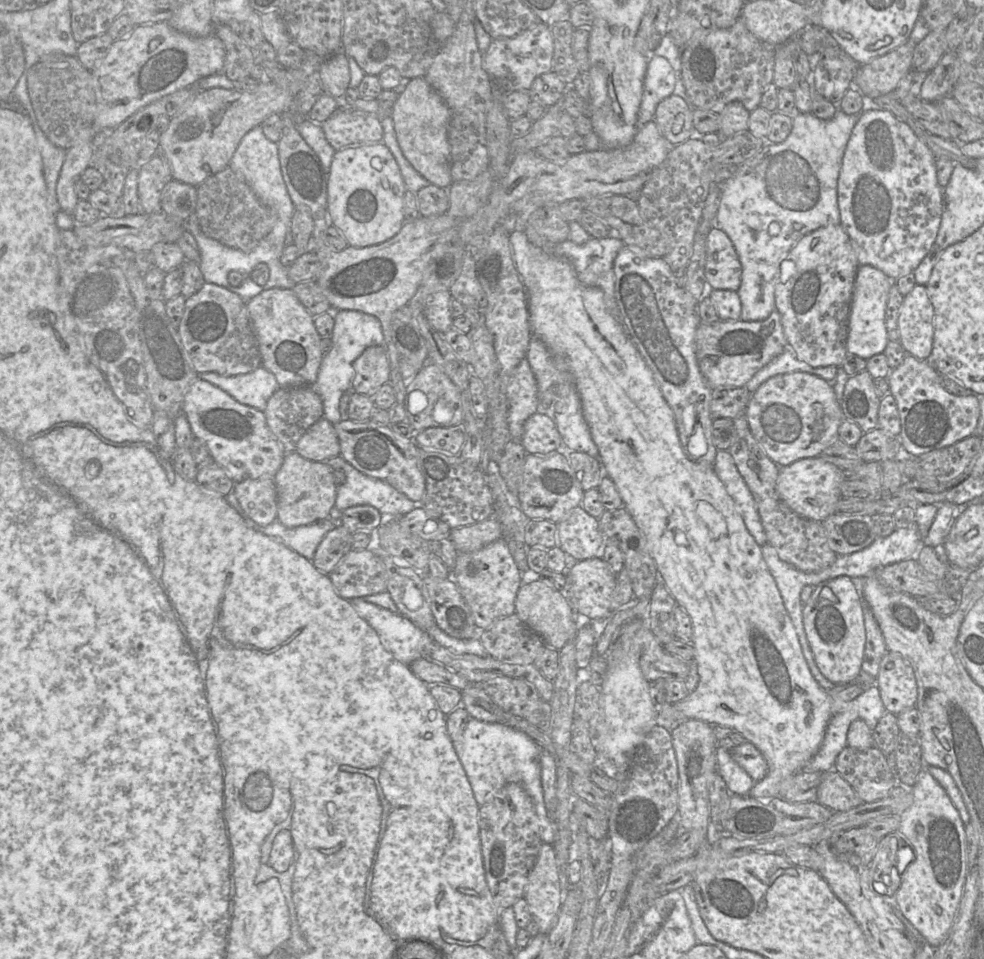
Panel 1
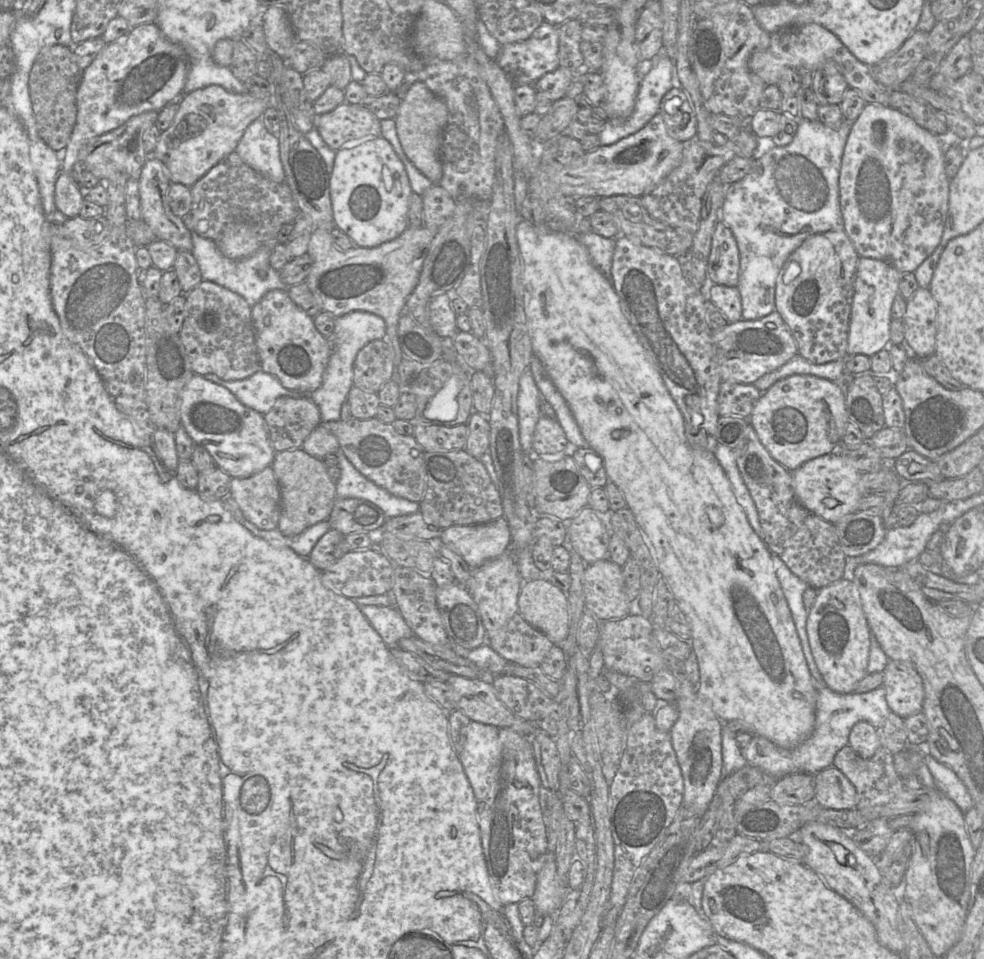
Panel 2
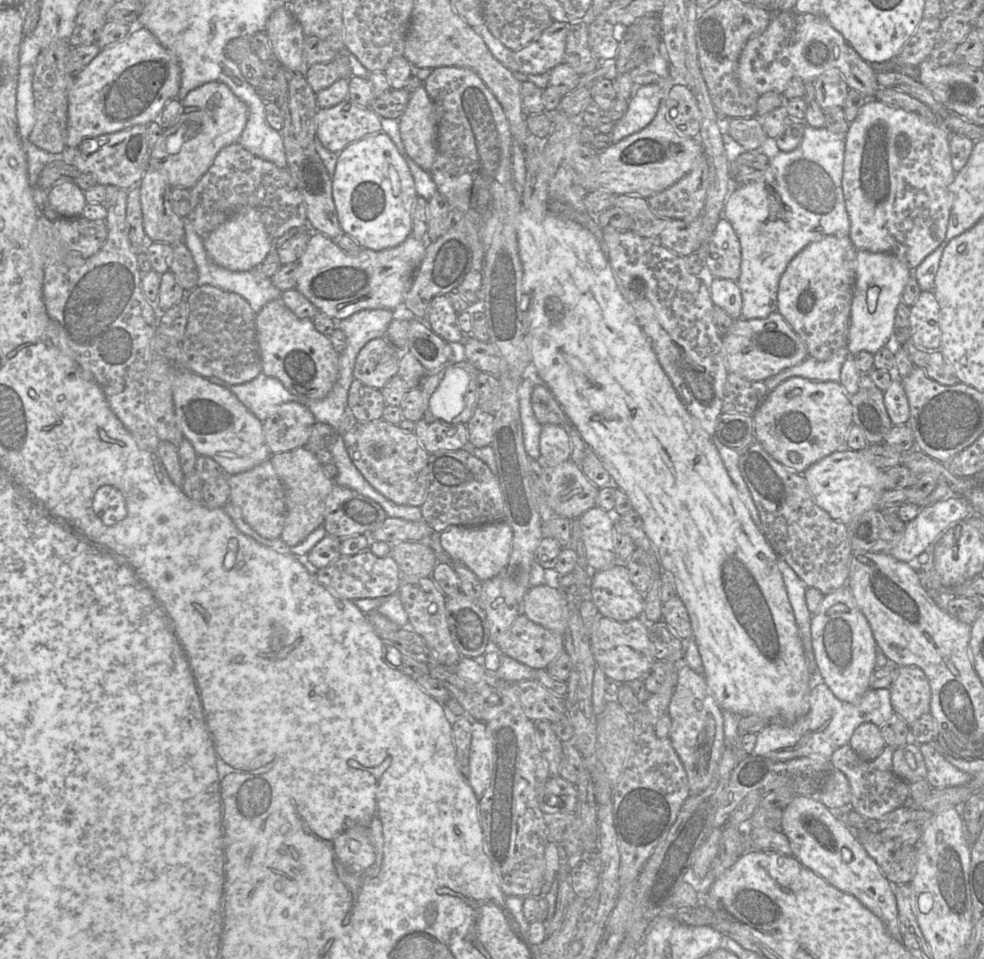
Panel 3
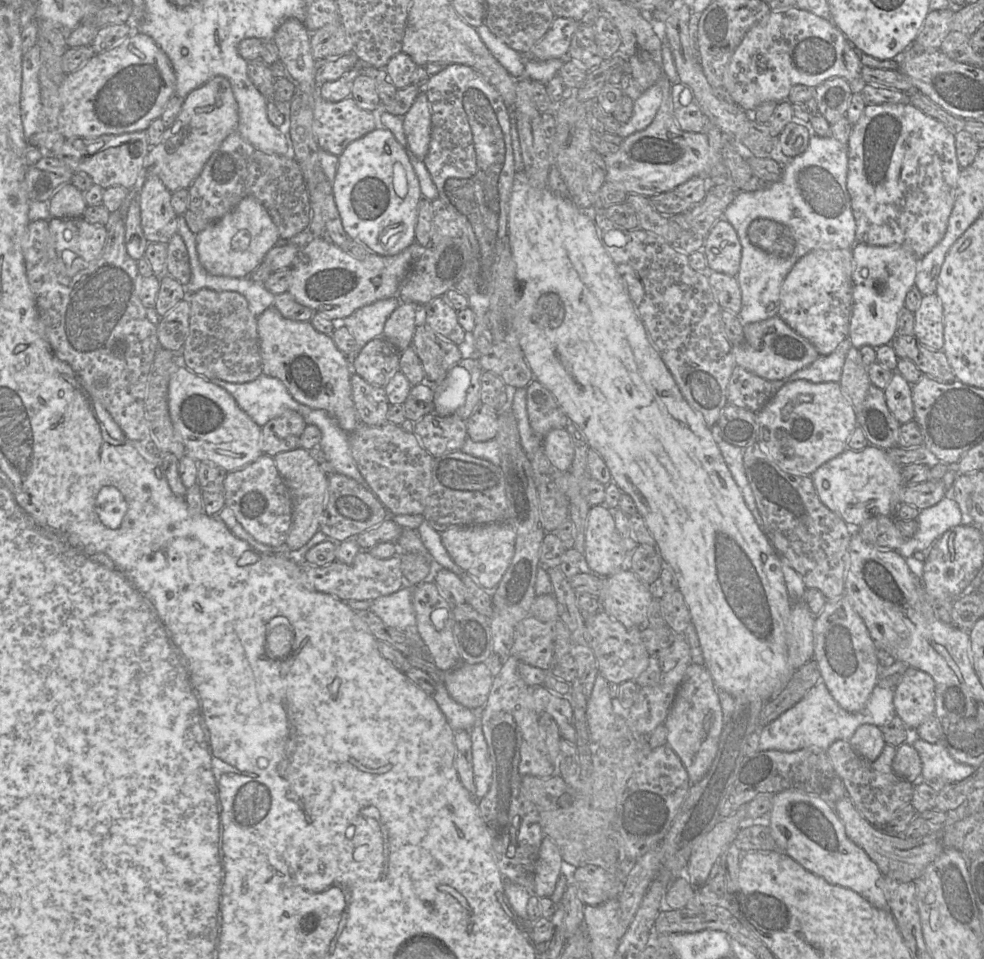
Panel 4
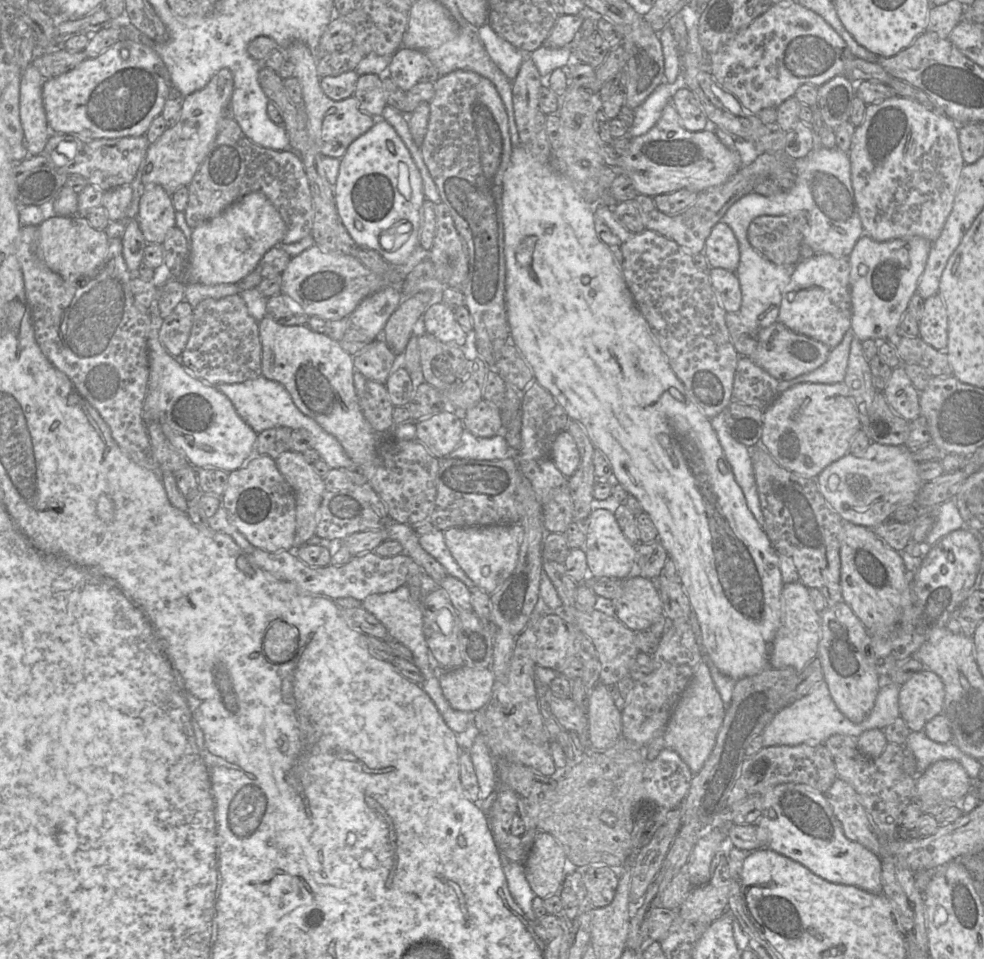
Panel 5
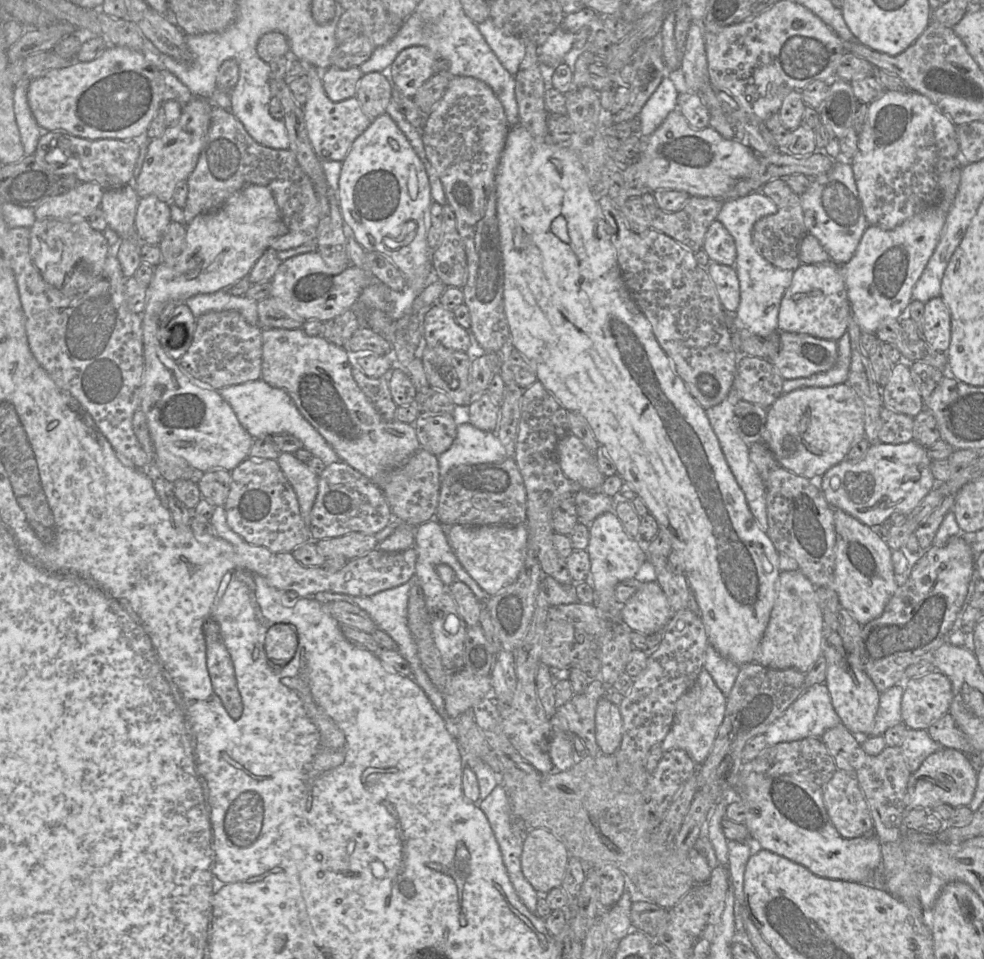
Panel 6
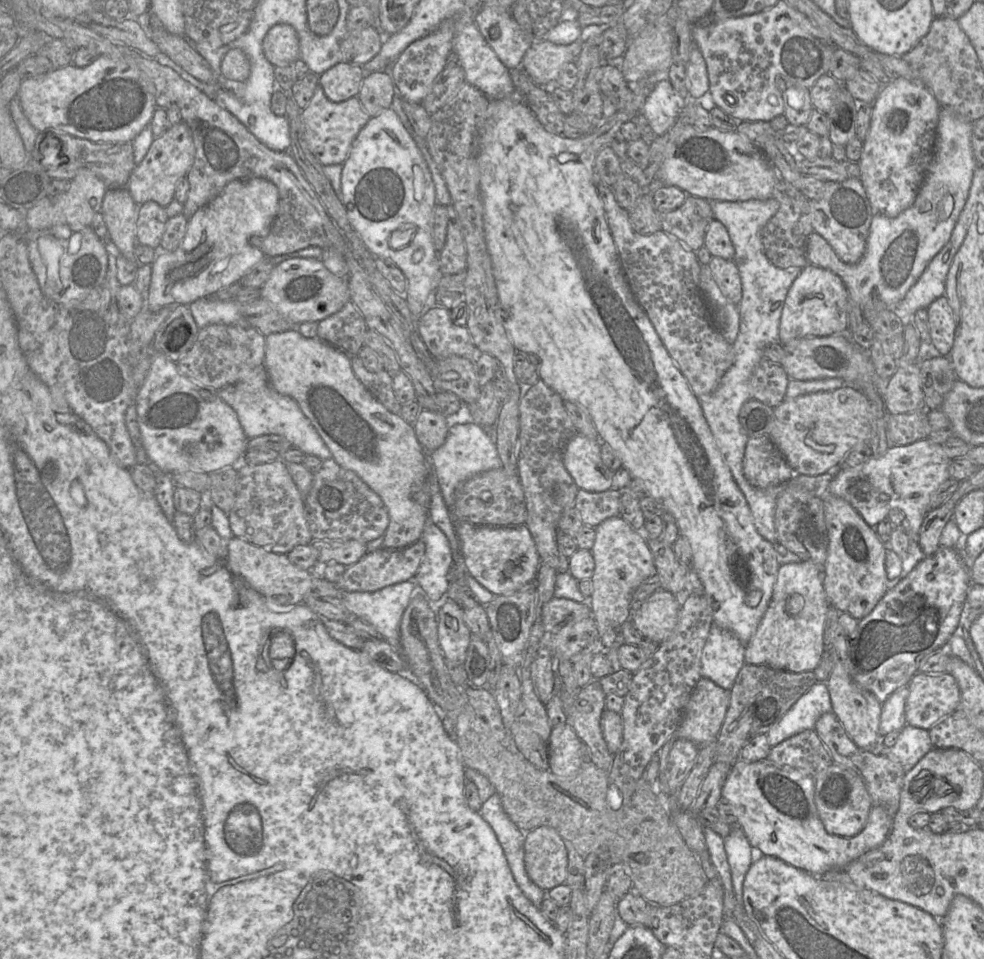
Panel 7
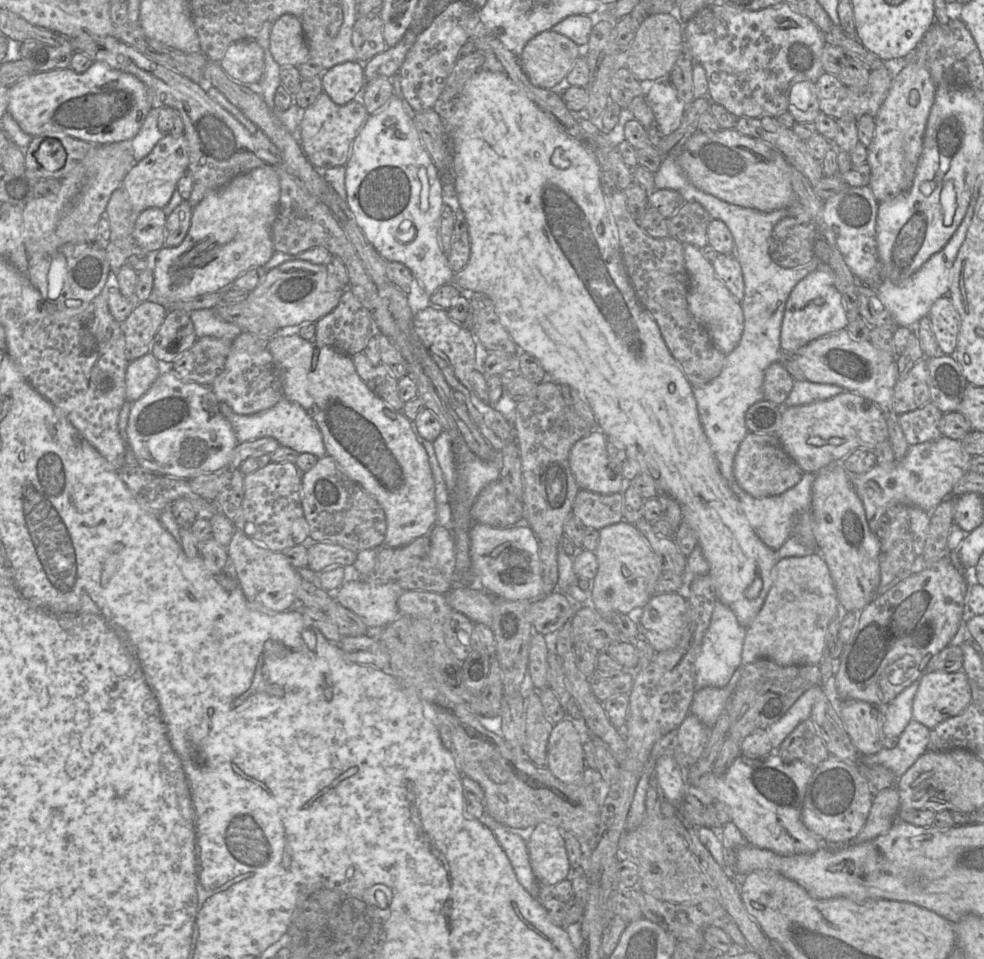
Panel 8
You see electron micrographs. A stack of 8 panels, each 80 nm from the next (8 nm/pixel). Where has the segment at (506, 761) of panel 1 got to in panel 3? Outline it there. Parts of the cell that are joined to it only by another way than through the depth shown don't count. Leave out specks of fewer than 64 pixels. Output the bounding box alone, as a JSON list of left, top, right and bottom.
[468,721,493,799]

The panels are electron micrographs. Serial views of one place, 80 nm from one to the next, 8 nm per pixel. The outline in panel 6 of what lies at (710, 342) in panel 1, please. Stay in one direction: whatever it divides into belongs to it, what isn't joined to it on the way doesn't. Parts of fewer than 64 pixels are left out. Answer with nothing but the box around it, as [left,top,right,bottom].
[766,330,838,380]

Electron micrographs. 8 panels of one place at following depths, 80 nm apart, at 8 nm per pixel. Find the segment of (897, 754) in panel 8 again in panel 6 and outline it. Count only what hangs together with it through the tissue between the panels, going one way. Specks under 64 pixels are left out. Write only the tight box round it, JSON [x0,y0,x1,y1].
[900,729,943,774]

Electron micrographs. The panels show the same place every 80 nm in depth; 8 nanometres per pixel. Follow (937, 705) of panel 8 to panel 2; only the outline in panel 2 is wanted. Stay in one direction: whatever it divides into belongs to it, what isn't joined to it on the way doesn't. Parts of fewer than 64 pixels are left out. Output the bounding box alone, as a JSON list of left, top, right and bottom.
[882,660,924,719]

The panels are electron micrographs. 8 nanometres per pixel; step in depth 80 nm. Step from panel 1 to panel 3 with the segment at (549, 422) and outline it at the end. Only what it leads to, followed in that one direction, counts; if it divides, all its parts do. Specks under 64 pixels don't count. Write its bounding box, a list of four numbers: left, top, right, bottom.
[538,424,571,466]

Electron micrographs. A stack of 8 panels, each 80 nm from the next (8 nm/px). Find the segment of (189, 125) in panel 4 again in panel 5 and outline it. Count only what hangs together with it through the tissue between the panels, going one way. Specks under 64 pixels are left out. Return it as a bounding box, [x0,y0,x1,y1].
[142,69,234,195]

